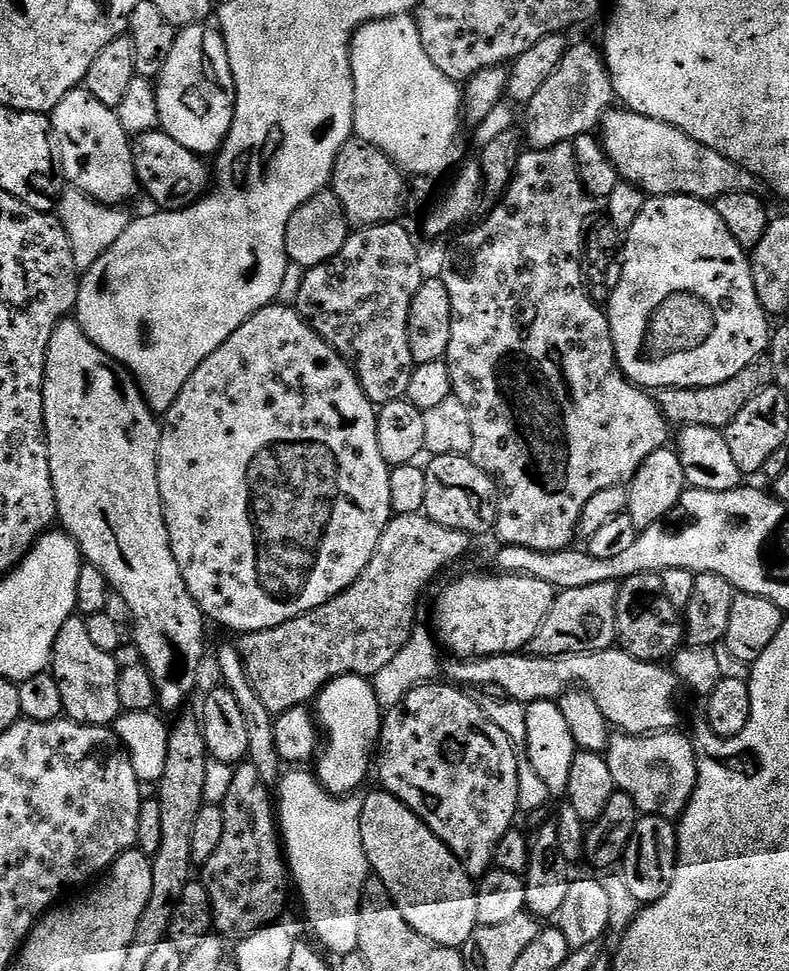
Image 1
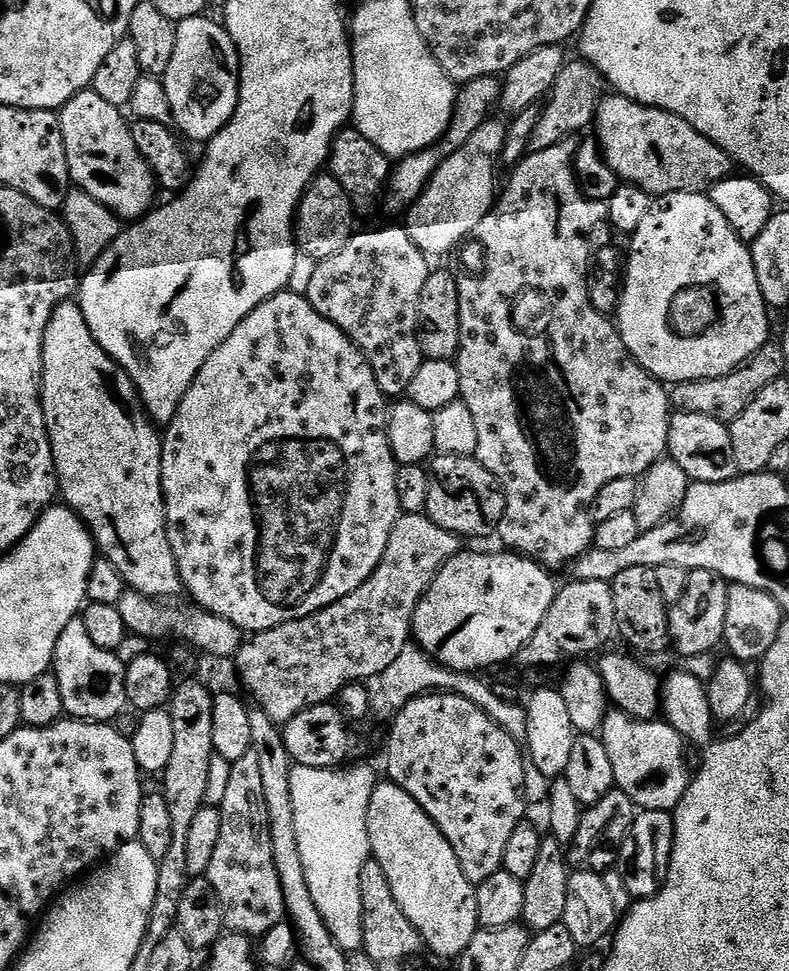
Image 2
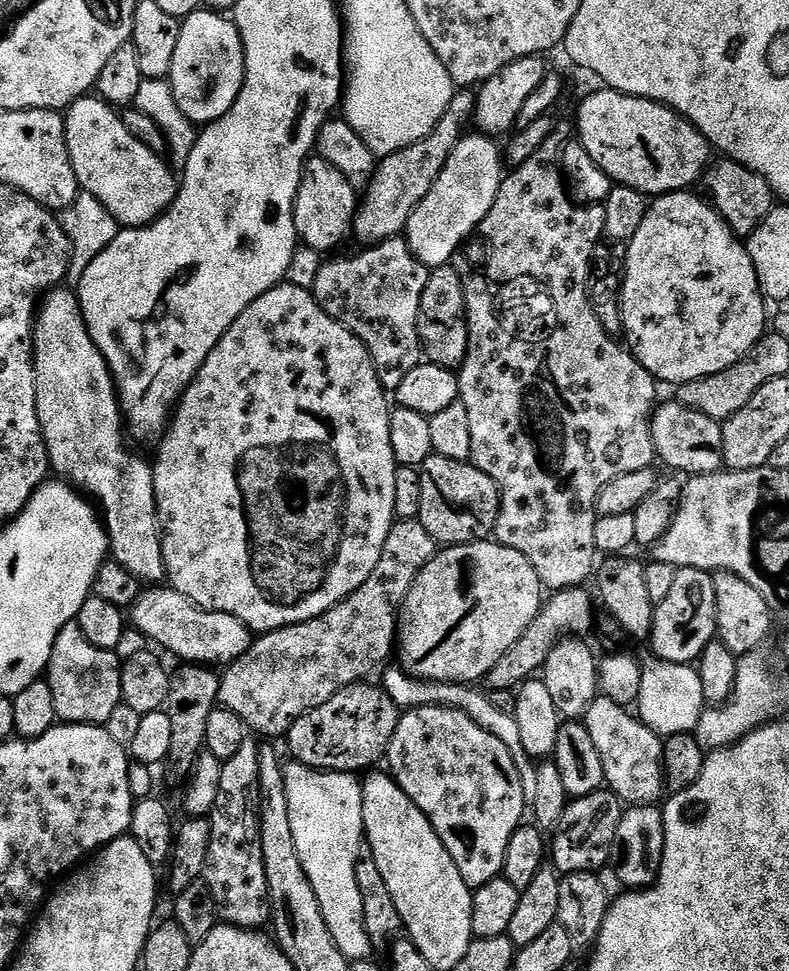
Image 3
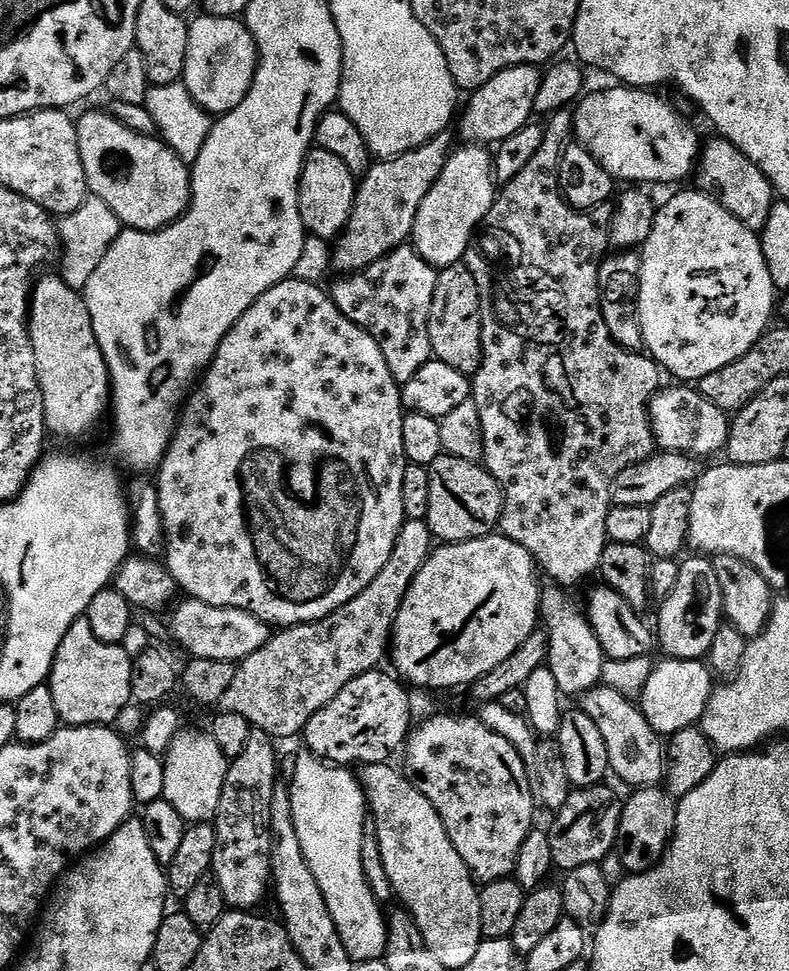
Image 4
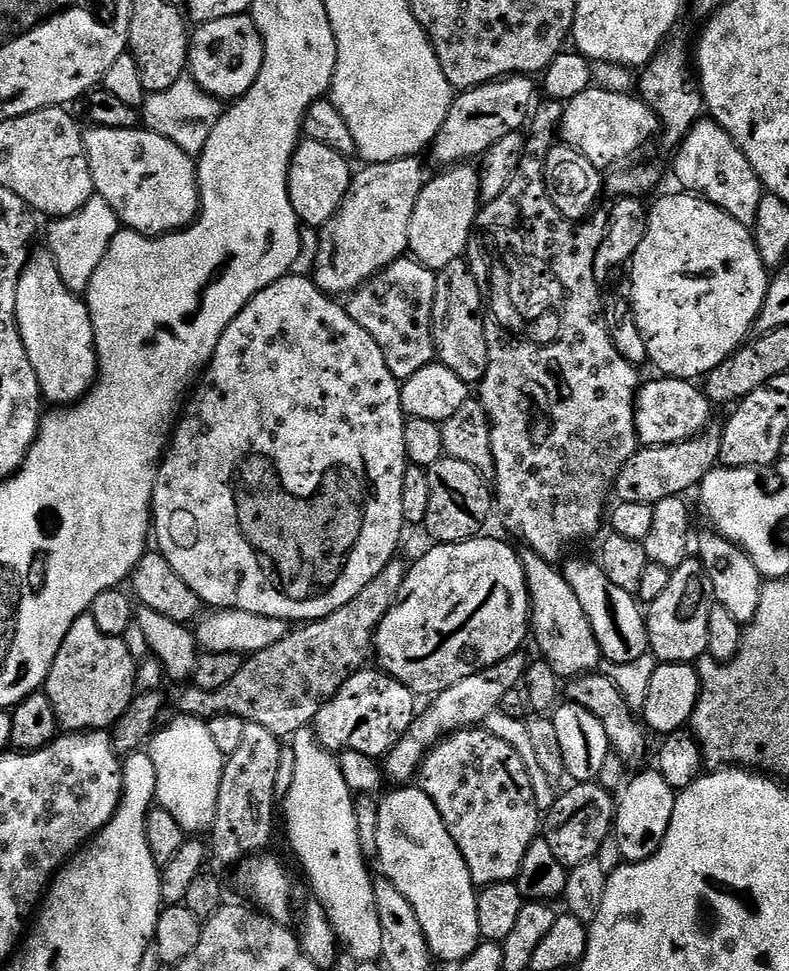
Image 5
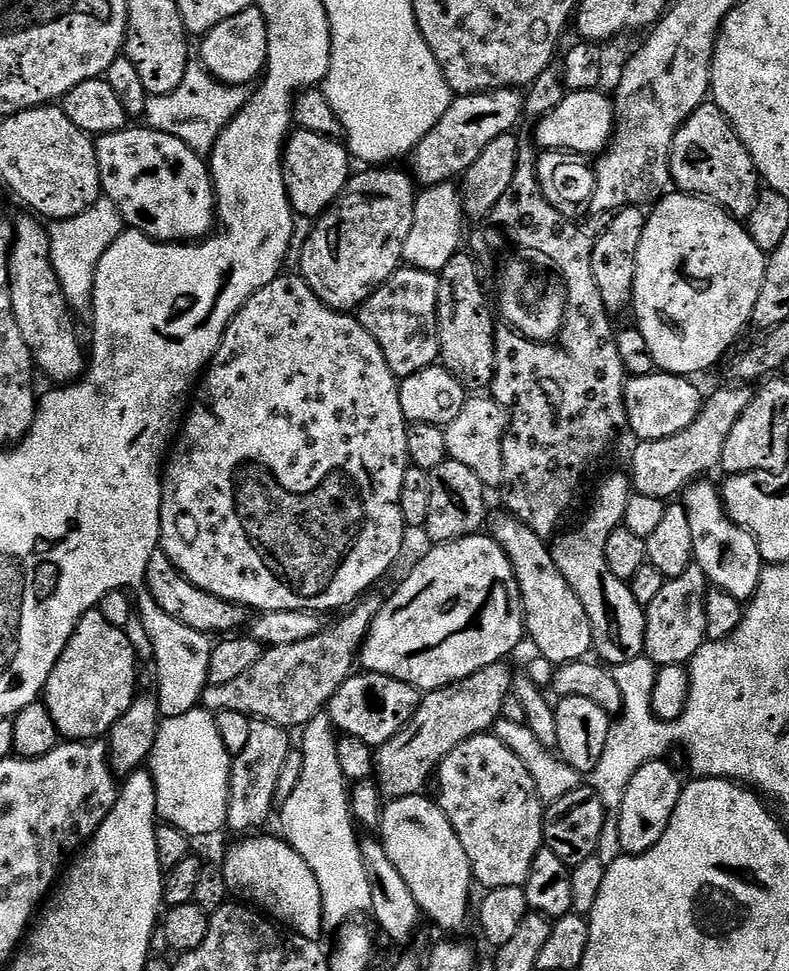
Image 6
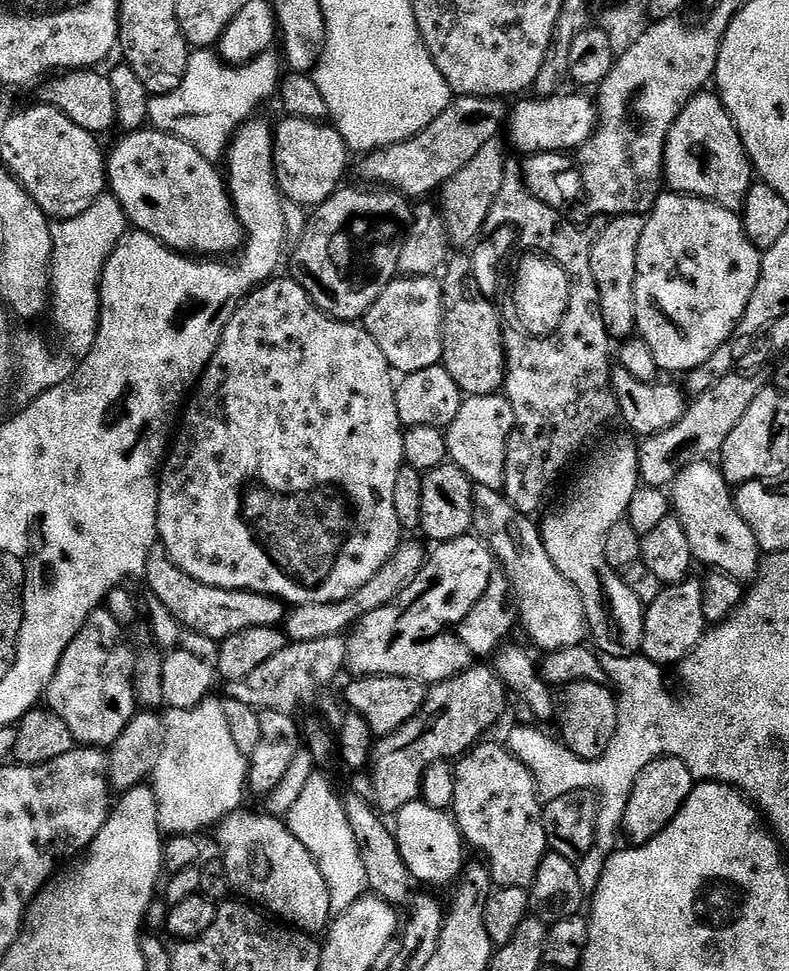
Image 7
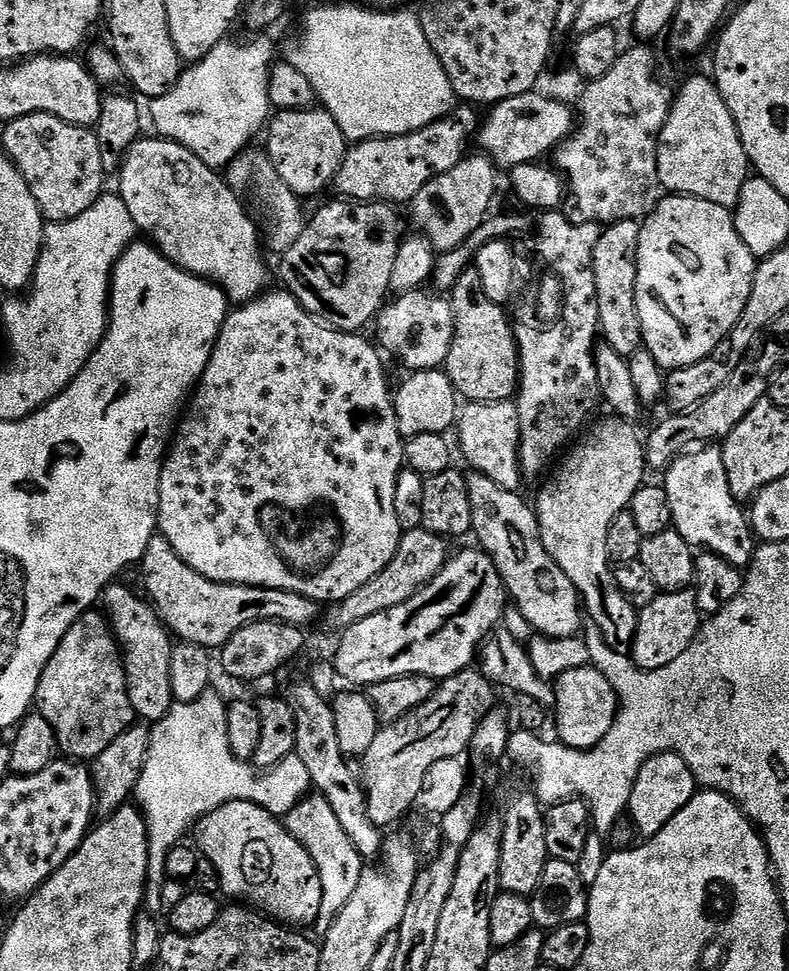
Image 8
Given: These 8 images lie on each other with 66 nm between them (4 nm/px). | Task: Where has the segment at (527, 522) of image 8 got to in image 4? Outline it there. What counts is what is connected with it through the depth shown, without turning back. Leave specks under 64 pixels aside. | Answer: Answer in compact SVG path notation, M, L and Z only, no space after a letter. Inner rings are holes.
M548 586L540 594L540 620L548 637L546 665L554 674L561 697L579 698L603 681L602 666L606 657L587 615L581 609L579 612L564 592L567 591L563 587Z

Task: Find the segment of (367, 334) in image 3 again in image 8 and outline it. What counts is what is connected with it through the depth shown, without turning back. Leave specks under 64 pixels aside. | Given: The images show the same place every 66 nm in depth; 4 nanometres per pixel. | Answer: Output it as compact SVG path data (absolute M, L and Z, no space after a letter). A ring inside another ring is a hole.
M424 290L401 292L389 299L374 319L379 347L385 353L393 352L408 367L409 373L443 369L448 363L456 329L456 313L451 303L447 299L435 300L426 293Z

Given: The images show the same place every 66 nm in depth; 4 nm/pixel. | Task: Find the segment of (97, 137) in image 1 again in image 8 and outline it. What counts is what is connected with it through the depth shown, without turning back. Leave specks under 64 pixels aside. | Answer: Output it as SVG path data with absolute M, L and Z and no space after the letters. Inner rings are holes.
M155 139L137 140L132 149L122 157L124 165L120 168L118 195L126 202L137 229L143 235L145 232L146 235L153 236L148 238L154 241L155 247L181 270L212 281L224 291L224 295L233 305L250 303L269 287L268 264L264 261L261 229L260 232L256 229L256 224L248 217L243 202L236 197L237 189L217 169L206 166L202 158L173 140Z

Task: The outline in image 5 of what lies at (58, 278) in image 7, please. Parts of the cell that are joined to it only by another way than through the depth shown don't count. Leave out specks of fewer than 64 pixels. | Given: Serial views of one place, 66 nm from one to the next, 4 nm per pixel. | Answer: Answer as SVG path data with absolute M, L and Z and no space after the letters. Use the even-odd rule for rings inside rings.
M93 195L92 199L86 202L86 206L82 206L82 210L53 219L49 224L52 225L48 228L46 248L56 260L58 274L62 274L62 282L66 282L71 292L87 293L94 270L98 270L110 242L117 232L121 231L120 219L102 197Z

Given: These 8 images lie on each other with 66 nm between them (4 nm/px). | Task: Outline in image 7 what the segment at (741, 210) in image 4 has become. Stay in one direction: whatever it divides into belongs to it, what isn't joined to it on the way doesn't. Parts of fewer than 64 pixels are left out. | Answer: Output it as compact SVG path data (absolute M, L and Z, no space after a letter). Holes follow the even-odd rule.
M705 90L693 96L678 114L664 147L664 179L673 193L713 200L734 213L743 209L744 195L754 183L754 169L719 95Z

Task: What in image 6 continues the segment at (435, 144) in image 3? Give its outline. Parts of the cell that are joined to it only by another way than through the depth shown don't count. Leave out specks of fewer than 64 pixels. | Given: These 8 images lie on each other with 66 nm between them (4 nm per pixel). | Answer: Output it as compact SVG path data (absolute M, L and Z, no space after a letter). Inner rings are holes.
M372 166L349 175L348 184L341 196L331 204L312 225L312 233L300 251L299 275L314 290L314 294L327 308L336 312L351 313L374 294L402 266L406 238L414 226L414 206L418 195L417 185L407 171L399 172L396 166Z

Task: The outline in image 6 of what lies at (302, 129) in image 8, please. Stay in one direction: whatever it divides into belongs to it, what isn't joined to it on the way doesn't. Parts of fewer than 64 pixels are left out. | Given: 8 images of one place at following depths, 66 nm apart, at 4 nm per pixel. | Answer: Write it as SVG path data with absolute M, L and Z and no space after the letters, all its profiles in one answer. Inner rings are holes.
M296 128L284 146L284 185L293 213L300 218L323 216L348 184L348 164L350 165L350 153L339 139Z

